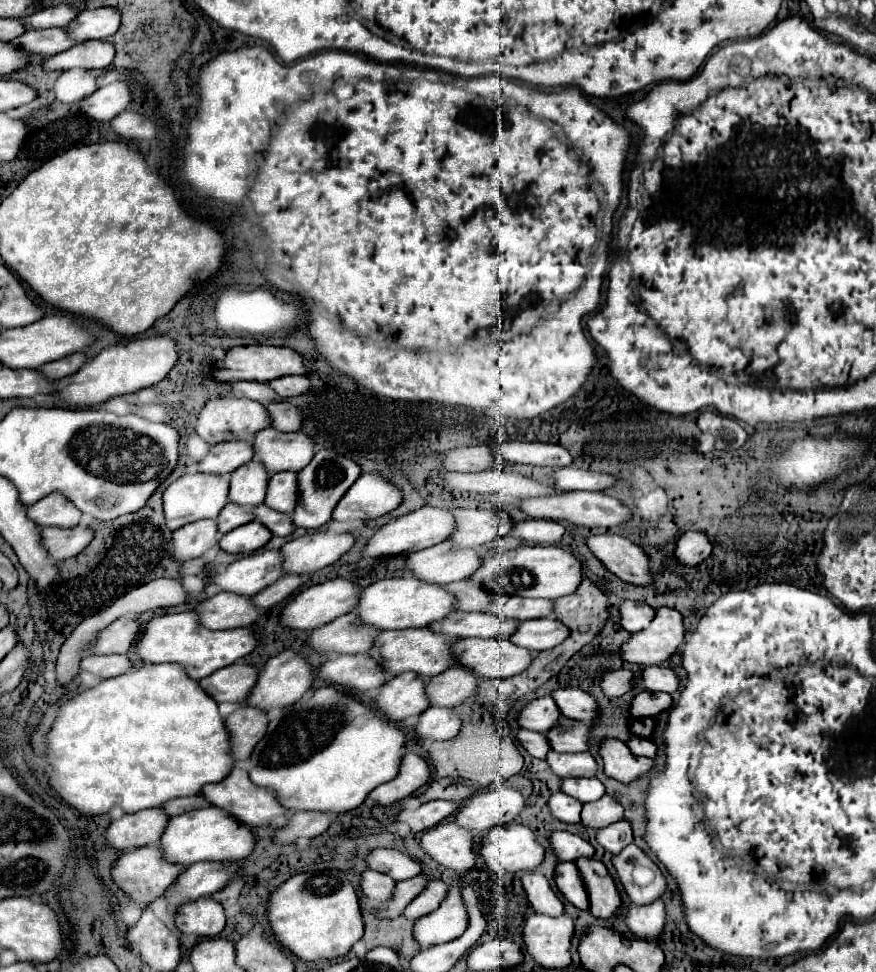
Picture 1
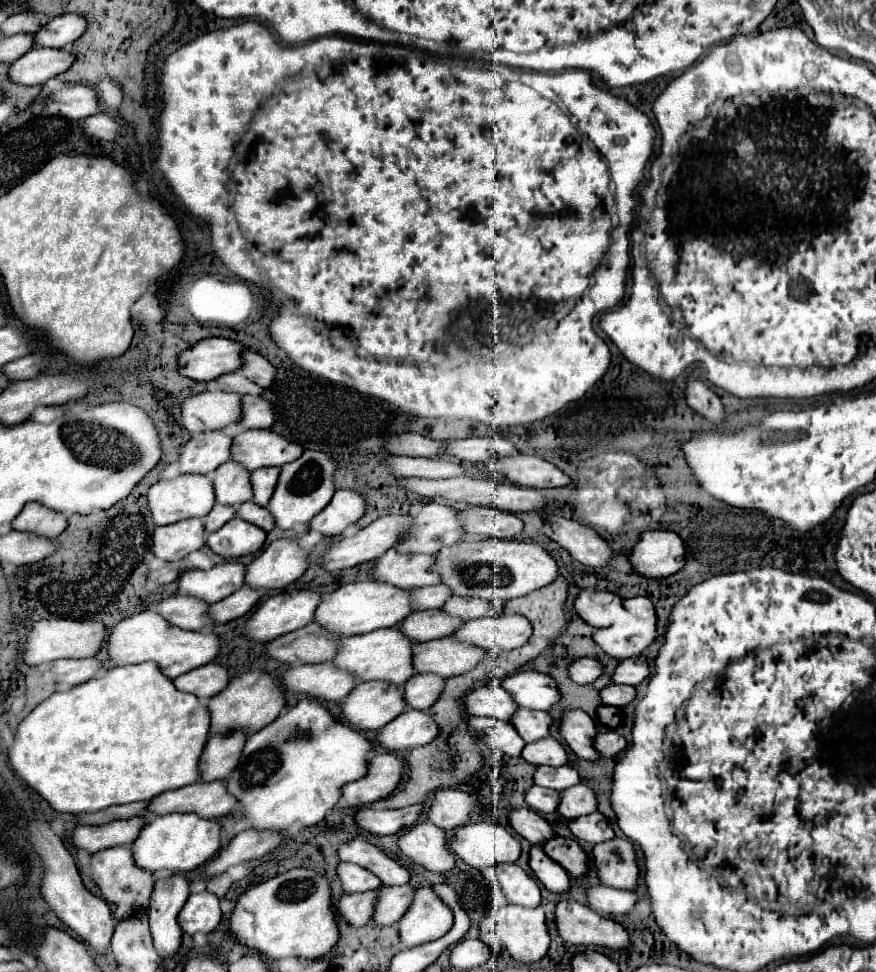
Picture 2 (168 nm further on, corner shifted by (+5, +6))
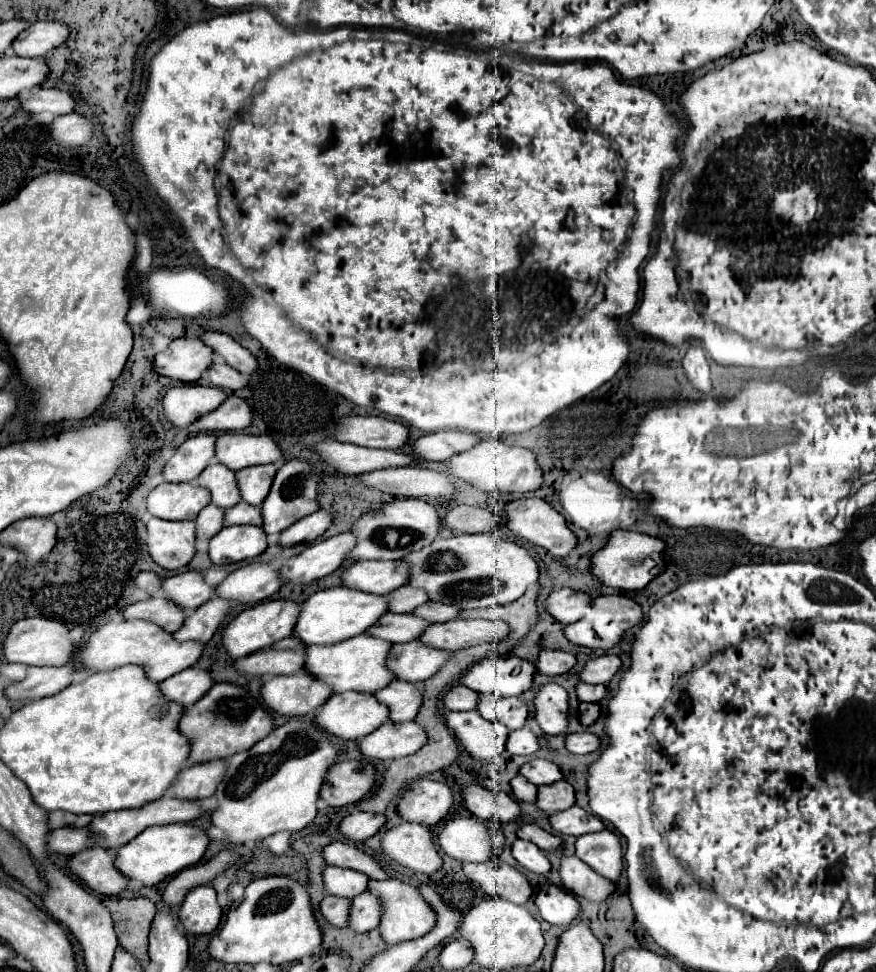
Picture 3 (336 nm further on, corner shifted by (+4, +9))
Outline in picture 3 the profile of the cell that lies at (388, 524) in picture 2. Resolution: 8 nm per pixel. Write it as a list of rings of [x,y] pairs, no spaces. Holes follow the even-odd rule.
[[[341,533],[309,545],[301,555],[289,559],[281,567],[281,577],[293,583],[309,583],[313,579],[331,575],[345,563],[355,541],[357,539],[353,539],[353,533]]]

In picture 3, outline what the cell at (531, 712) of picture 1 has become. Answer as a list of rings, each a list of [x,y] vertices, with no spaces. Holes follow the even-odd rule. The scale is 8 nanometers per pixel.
[[[457,685],[447,691],[443,703],[449,711],[475,711],[481,695],[465,685]]]

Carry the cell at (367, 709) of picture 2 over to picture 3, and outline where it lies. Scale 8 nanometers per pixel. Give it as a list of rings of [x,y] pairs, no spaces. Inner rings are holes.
[[[345,691],[331,695],[317,711],[317,723],[341,739],[361,739],[389,719],[389,711],[377,703],[375,695]]]

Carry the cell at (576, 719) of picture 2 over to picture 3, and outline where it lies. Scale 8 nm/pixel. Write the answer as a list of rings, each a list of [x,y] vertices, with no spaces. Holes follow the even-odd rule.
[[[543,685],[535,697],[537,723],[547,735],[561,735],[569,729],[569,695],[563,687]]]

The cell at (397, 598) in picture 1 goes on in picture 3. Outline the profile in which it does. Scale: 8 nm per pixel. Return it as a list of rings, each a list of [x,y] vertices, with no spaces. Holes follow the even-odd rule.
[[[331,587],[313,593],[301,607],[299,621],[293,635],[305,645],[329,645],[355,635],[365,633],[381,615],[387,613],[387,595],[369,595],[363,591],[351,591],[349,587]]]

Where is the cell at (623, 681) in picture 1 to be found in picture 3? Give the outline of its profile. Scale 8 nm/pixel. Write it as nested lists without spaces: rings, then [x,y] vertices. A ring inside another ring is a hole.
[[[541,651],[535,665],[543,675],[563,675],[563,673],[569,673],[577,665],[577,653]]]

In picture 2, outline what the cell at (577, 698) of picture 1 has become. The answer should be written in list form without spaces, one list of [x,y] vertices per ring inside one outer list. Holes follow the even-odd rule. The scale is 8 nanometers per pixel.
[[[518,670],[512,676],[506,676],[502,680],[498,678],[494,686],[512,694],[512,700],[522,708],[548,710],[558,702],[556,680],[536,670]]]

